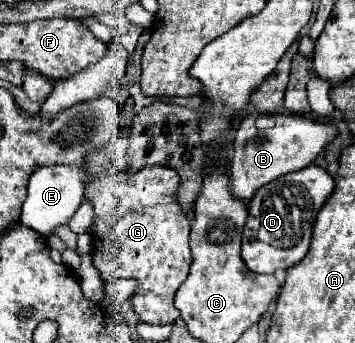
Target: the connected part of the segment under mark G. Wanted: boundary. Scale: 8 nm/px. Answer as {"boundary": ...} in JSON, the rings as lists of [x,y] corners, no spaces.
{"boundary":[[[109,166],[105,178],[97,182],[87,180],[85,186],[85,196],[93,202],[97,222],[97,236],[93,240],[93,264],[99,270],[103,282],[117,278],[135,278],[141,282],[141,288],[133,296],[133,308],[139,318],[149,324],[171,324],[179,318],[179,310],[173,304],[173,296],[177,288],[185,282],[191,266],[189,230],[193,218],[179,210],[175,202],[177,186],[179,176],[175,174],[175,170],[165,166],[145,166],[137,174],[125,174],[117,166]]]}

